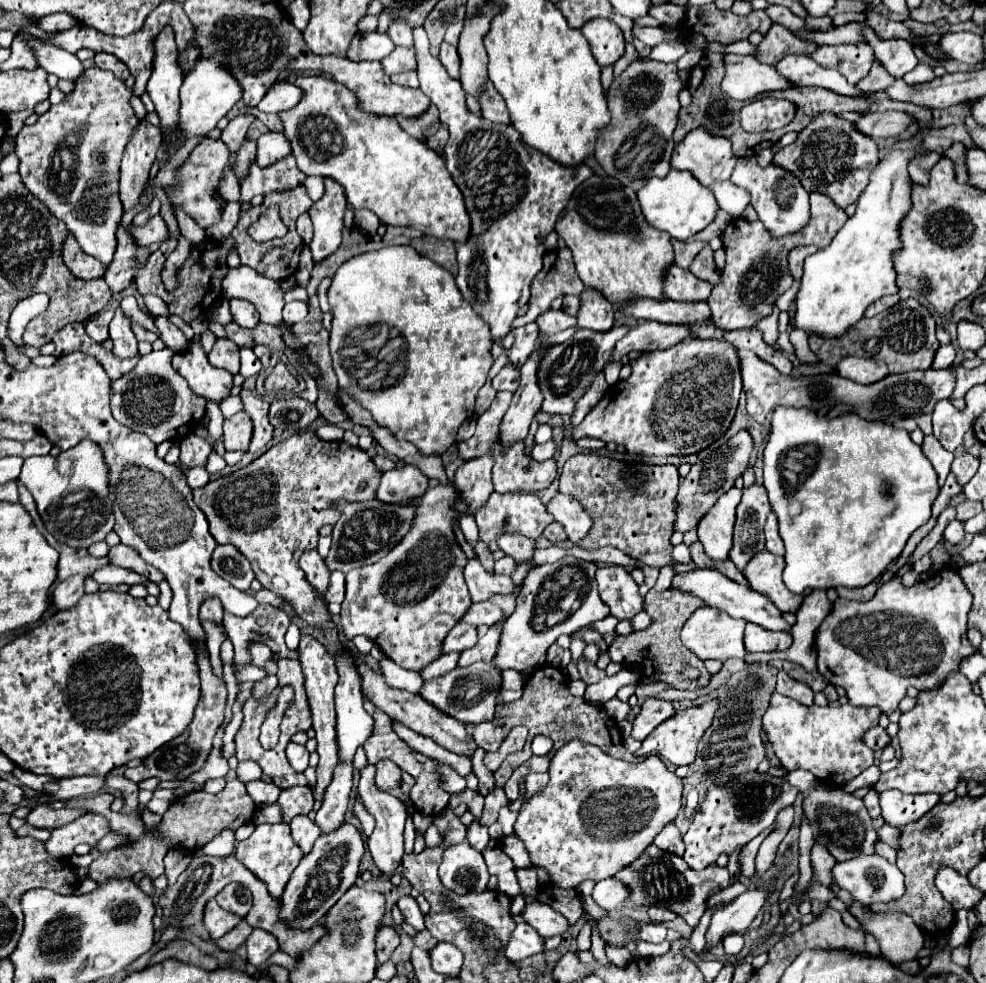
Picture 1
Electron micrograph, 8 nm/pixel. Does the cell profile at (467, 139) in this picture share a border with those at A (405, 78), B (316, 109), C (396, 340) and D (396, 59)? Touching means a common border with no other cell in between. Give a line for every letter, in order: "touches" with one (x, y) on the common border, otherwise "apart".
A: touches (418, 78)
B: touches (463, 200)
C: touches (473, 308)
D: touches (416, 55)

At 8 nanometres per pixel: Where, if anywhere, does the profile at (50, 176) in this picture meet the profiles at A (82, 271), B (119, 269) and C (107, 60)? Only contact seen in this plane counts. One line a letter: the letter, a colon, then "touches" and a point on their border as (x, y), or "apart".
A: touches (85, 251)
B: touches (117, 243)
C: touches (110, 71)

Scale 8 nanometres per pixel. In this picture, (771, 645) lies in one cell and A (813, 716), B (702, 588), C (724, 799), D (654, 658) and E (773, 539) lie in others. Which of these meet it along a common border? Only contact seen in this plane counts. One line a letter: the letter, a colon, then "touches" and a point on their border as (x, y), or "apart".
A: apart
B: touches (769, 629)
C: apart
D: apart
E: apart

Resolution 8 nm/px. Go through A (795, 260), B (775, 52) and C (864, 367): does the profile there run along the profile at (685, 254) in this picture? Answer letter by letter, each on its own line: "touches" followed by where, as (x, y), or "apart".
A: apart
B: apart
C: apart

